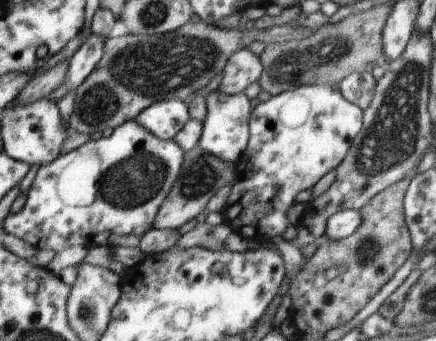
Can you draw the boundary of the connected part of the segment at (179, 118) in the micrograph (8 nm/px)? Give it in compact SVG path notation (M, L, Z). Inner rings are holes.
M172 99L154 103L134 120L148 128L154 136L173 140L190 119L188 101Z

